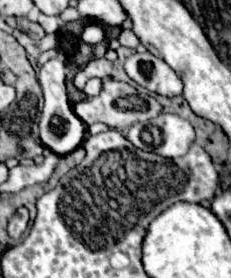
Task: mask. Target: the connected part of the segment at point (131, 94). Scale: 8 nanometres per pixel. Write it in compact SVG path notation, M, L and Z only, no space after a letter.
M105 78L105 80L103 80L103 86L105 86L105 92L101 92L101 94L95 96L95 98L83 100L83 102L77 104L77 108L75 108L77 116L79 116L85 124L103 122L103 124L107 124L109 128L123 130L123 128L133 126L135 122L151 120L153 116L157 116L157 114L161 112L161 106L157 104L155 96L149 94L149 92L145 92L145 90L139 90L139 88L129 86L129 84L125 84L125 82L113 82L111 78Z

